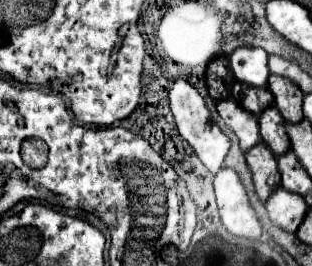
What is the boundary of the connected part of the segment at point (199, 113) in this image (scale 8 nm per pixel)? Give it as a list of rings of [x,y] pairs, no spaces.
[[[177,79],[169,91],[169,103],[171,103],[171,113],[177,125],[179,135],[195,149],[195,153],[199,155],[199,159],[203,161],[203,165],[211,171],[217,173],[223,167],[223,159],[231,147],[229,137],[221,131],[221,127],[217,123],[211,123],[211,113],[205,107],[203,97],[197,93],[195,87],[191,87],[185,79]]]

